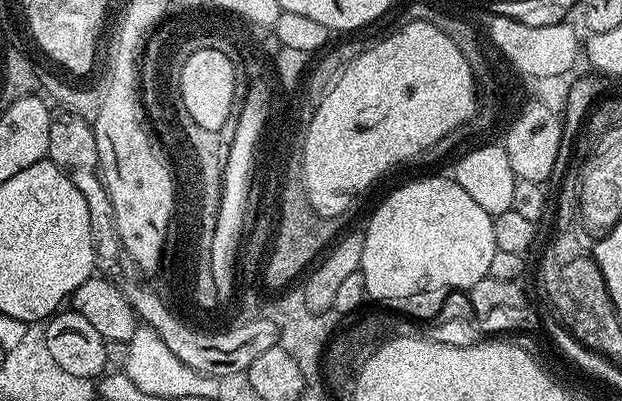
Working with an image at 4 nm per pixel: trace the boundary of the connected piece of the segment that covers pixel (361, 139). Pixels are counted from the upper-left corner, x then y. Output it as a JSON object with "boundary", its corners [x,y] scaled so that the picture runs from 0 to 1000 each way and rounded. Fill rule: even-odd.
{"boundary":[[[662,52],[658,60],[645,57],[638,80],[625,85],[619,100],[611,100],[605,112],[587,117],[582,137],[569,145],[559,167],[553,172],[540,195],[540,207],[527,222],[521,237],[521,252],[506,262],[502,294],[490,322],[490,359],[484,414],[492,429],[492,474],[502,476],[502,501],[506,519],[523,526],[532,541],[551,541],[553,526],[566,509],[566,496],[577,479],[585,479],[616,429],[629,424],[635,409],[643,409],[648,399],[669,399],[685,372],[698,364],[707,344],[733,319],[744,322],[759,299],[768,267],[768,237],[764,195],[759,190],[757,170],[743,140],[743,125],[736,125],[730,105],[711,75],[704,75],[690,52]]]}

